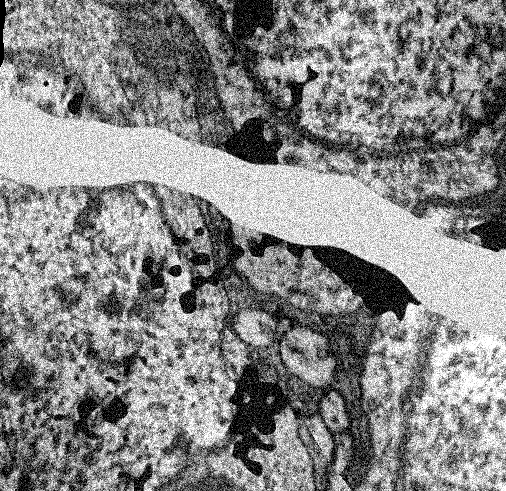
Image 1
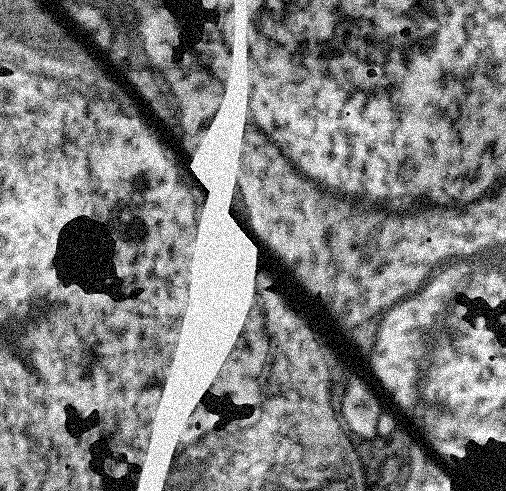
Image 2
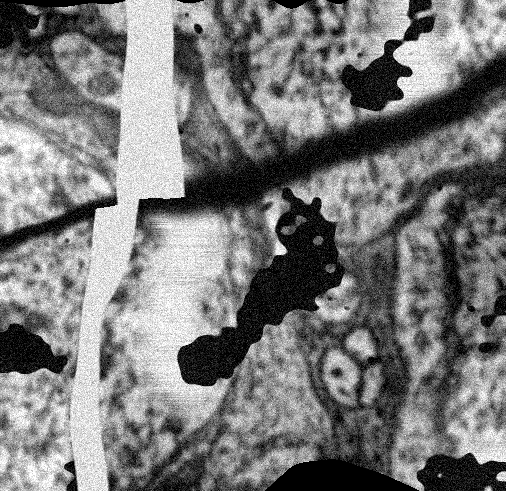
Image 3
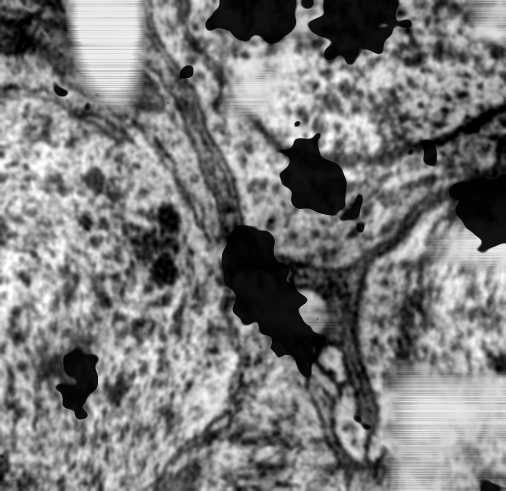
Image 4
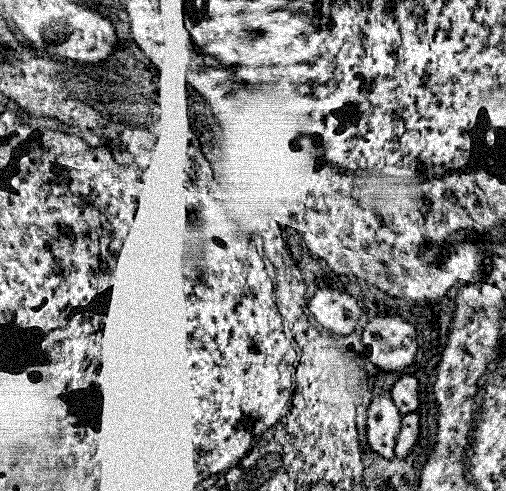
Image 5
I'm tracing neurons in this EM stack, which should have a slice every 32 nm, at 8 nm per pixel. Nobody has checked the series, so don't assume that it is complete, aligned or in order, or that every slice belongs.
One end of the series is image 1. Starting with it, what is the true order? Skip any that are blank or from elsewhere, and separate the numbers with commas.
1, 5, 3, 4, 2

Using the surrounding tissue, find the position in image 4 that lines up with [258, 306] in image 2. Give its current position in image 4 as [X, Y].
[228, 325]

